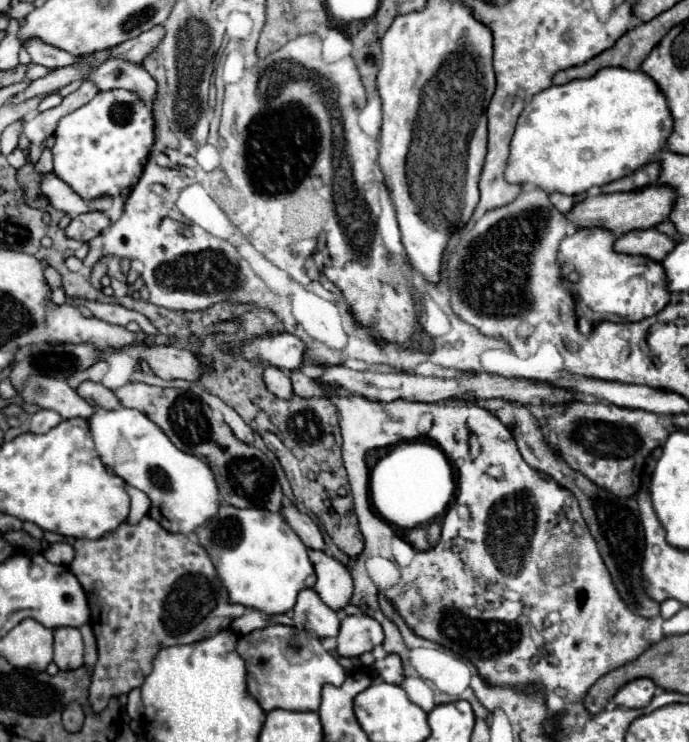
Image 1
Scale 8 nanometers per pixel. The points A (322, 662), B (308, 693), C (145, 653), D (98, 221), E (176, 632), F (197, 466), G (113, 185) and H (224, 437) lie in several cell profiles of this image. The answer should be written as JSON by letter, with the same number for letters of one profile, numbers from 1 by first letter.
{"A":1,"B":1,"C":2,"D":3,"E":2,"F":4,"G":5,"H":6}

